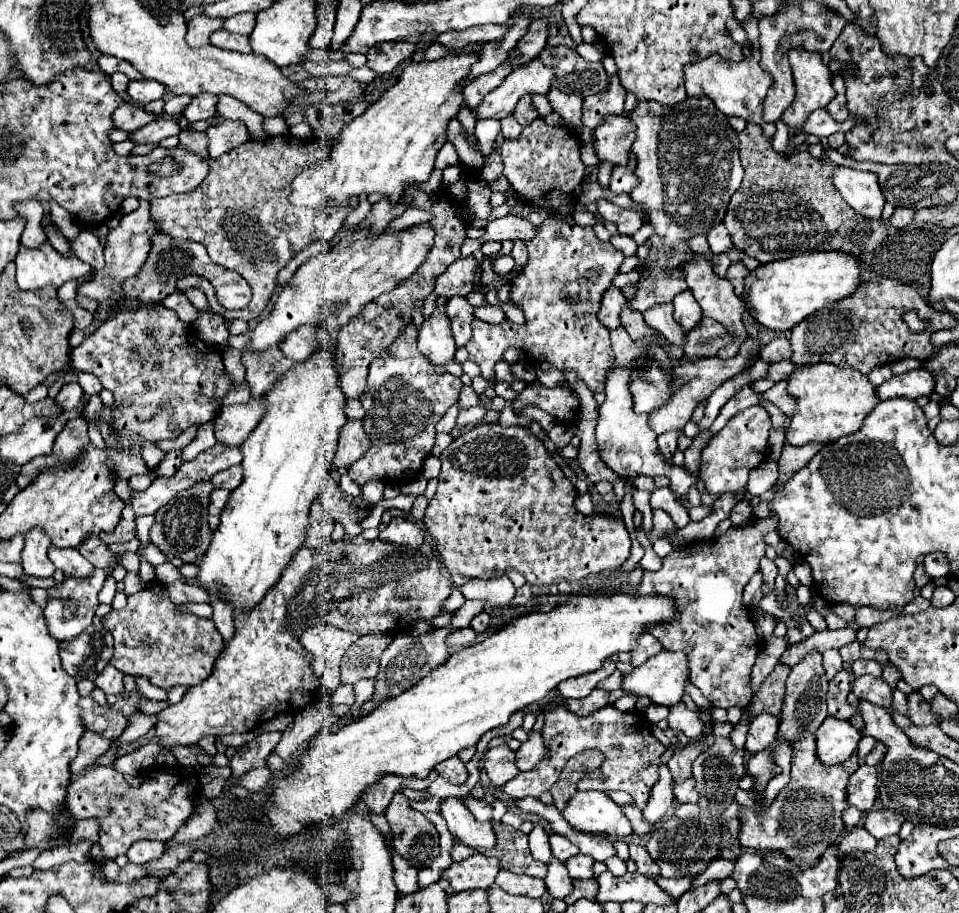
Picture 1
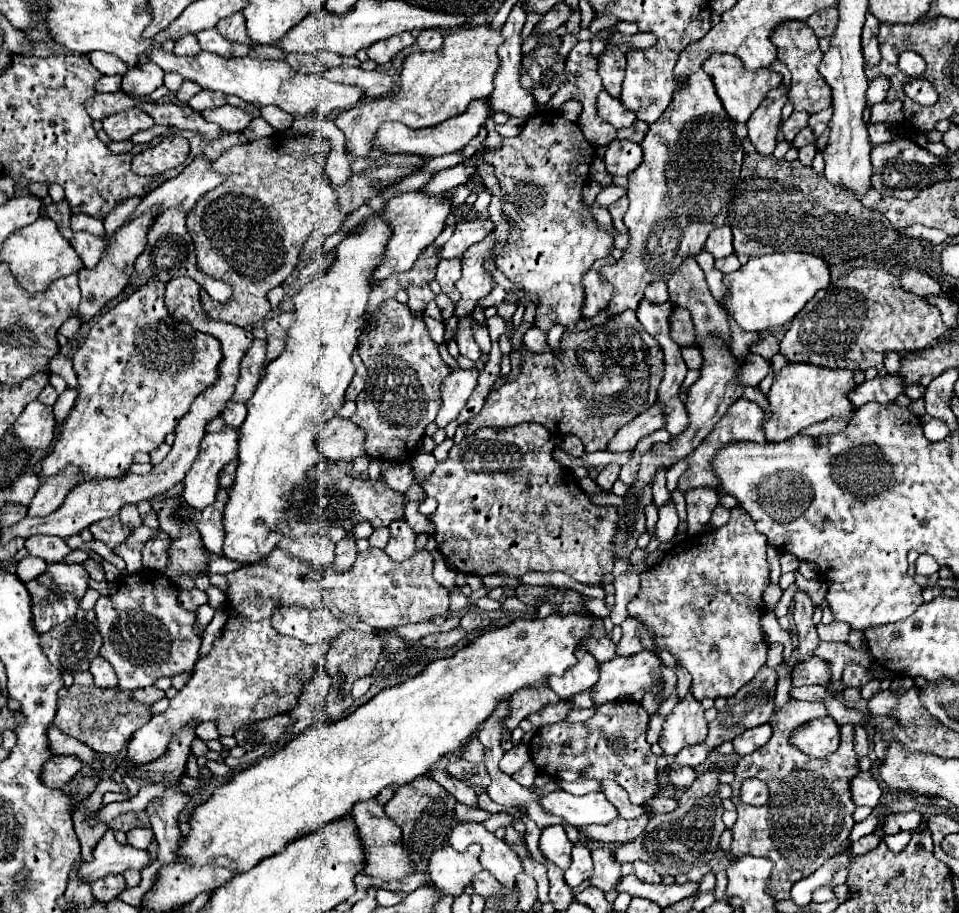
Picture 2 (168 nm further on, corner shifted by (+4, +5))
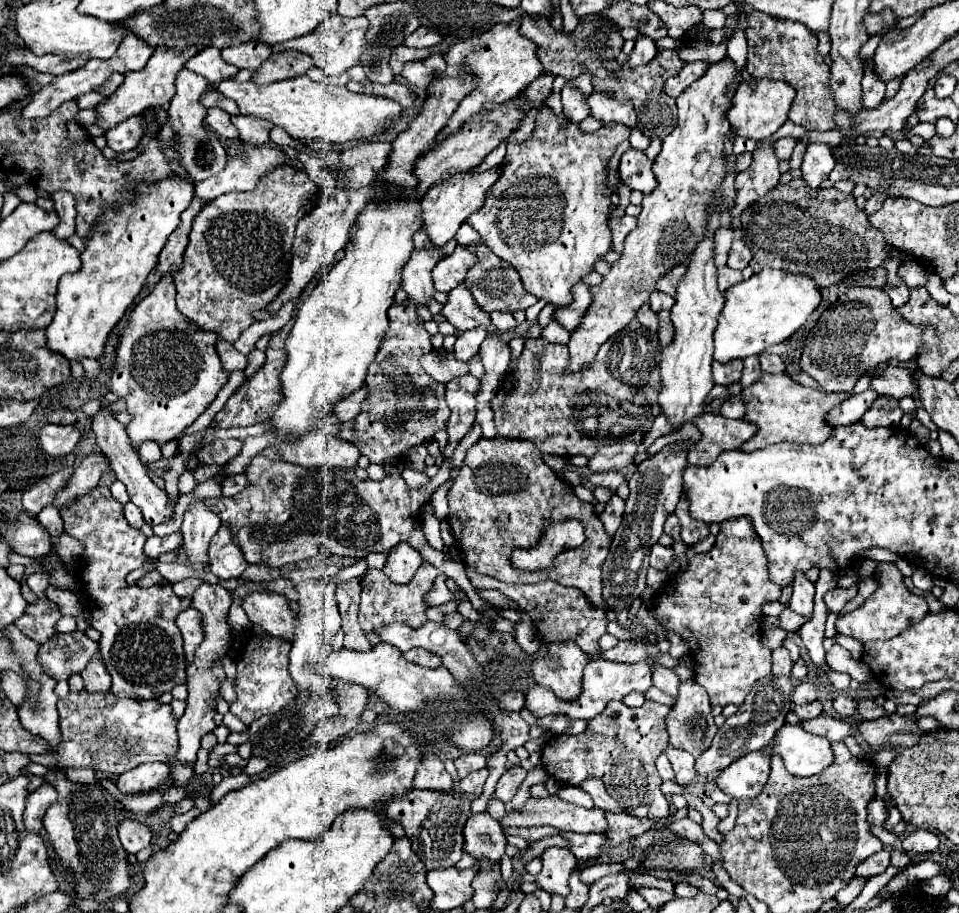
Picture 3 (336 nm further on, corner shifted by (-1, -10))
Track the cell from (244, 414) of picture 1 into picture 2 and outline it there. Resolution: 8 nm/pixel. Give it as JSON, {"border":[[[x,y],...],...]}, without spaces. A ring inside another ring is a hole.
{"border":[[[227,426],[225,432],[205,434],[193,468],[185,474],[183,480],[183,500],[189,508],[195,510],[195,516],[203,508],[213,504],[219,486],[221,468],[237,458],[237,432]]]}

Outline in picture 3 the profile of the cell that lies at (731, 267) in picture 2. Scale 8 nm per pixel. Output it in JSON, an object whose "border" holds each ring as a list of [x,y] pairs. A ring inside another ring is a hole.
{"border":[[[730,267],[718,269],[718,289],[724,293],[728,287],[736,285],[742,281],[742,271],[734,271]]]}

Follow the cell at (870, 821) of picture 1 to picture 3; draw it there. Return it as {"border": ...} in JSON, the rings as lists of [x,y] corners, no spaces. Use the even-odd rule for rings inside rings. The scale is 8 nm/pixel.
{"border":[[[916,829],[912,833],[908,833],[902,841],[902,849],[906,853],[912,853],[912,855],[920,855],[920,853],[930,853],[930,851],[936,851],[938,849],[938,835],[932,833],[932,831],[926,831],[926,829]]]}

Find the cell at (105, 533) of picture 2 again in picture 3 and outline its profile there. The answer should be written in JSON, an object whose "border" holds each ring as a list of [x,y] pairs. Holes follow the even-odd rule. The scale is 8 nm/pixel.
{"border":[[[106,485],[96,487],[86,495],[86,499],[78,499],[74,507],[66,507],[62,511],[64,529],[68,535],[80,539],[86,545],[84,551],[84,565],[80,571],[80,577],[84,581],[84,591],[88,595],[86,609],[92,615],[92,627],[102,633],[98,645],[102,661],[112,677],[112,693],[114,695],[128,695],[132,699],[156,699],[158,695],[170,691],[174,685],[186,683],[186,657],[184,657],[184,643],[180,629],[176,625],[176,615],[184,611],[184,601],[172,591],[170,585],[152,585],[148,589],[128,585],[126,573],[138,569],[144,565],[144,543],[146,537],[142,531],[132,529],[122,513],[122,505],[110,495],[110,489]]]}

